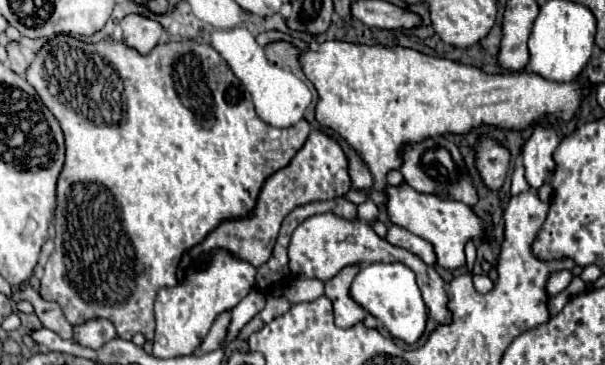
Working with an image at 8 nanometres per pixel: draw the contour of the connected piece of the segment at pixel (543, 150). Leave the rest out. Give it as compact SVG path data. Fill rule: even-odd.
M535 126L531 138L523 146L525 178L535 192L553 174L555 168L553 152L557 150L557 146L559 146L559 136L555 126Z

